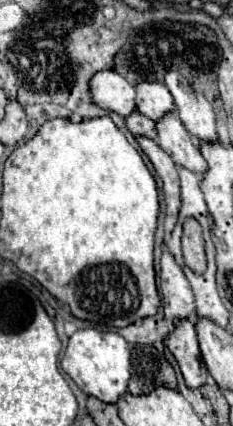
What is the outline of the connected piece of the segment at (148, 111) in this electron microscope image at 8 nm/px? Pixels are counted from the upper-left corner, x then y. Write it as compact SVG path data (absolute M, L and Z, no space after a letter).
M141 80L135 84L135 104L137 110L151 120L161 118L169 110L175 110L173 96L165 88L165 84L151 80Z

